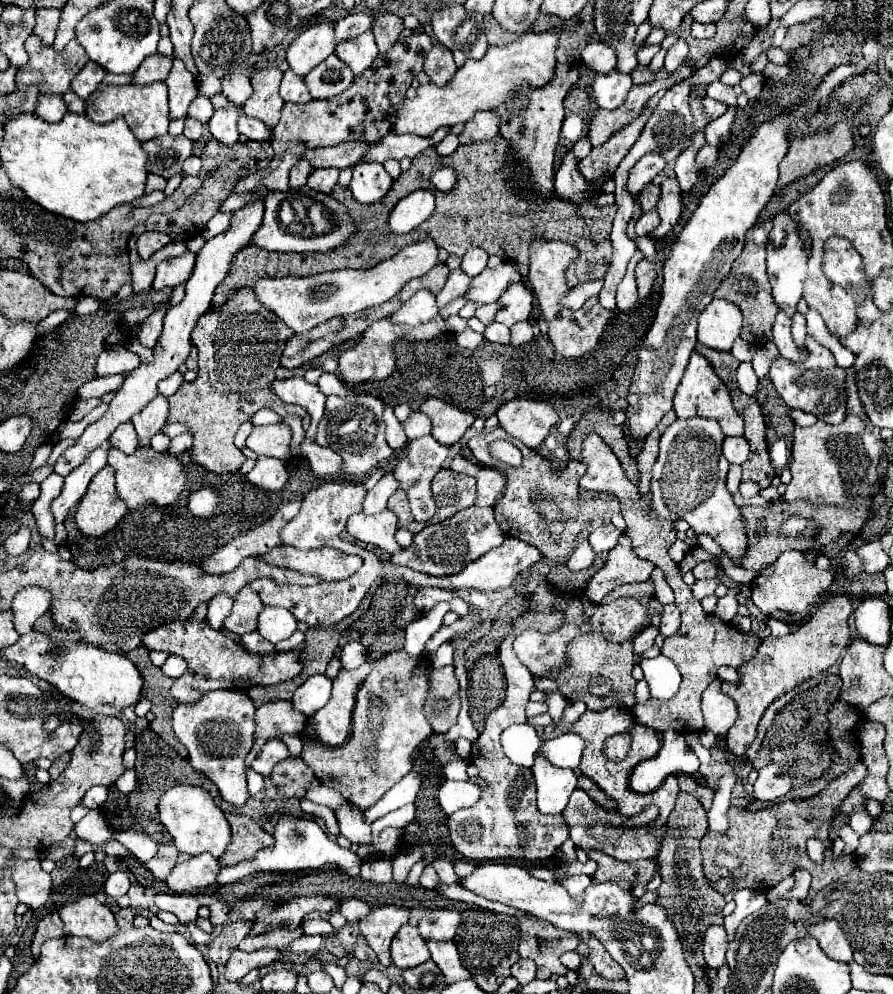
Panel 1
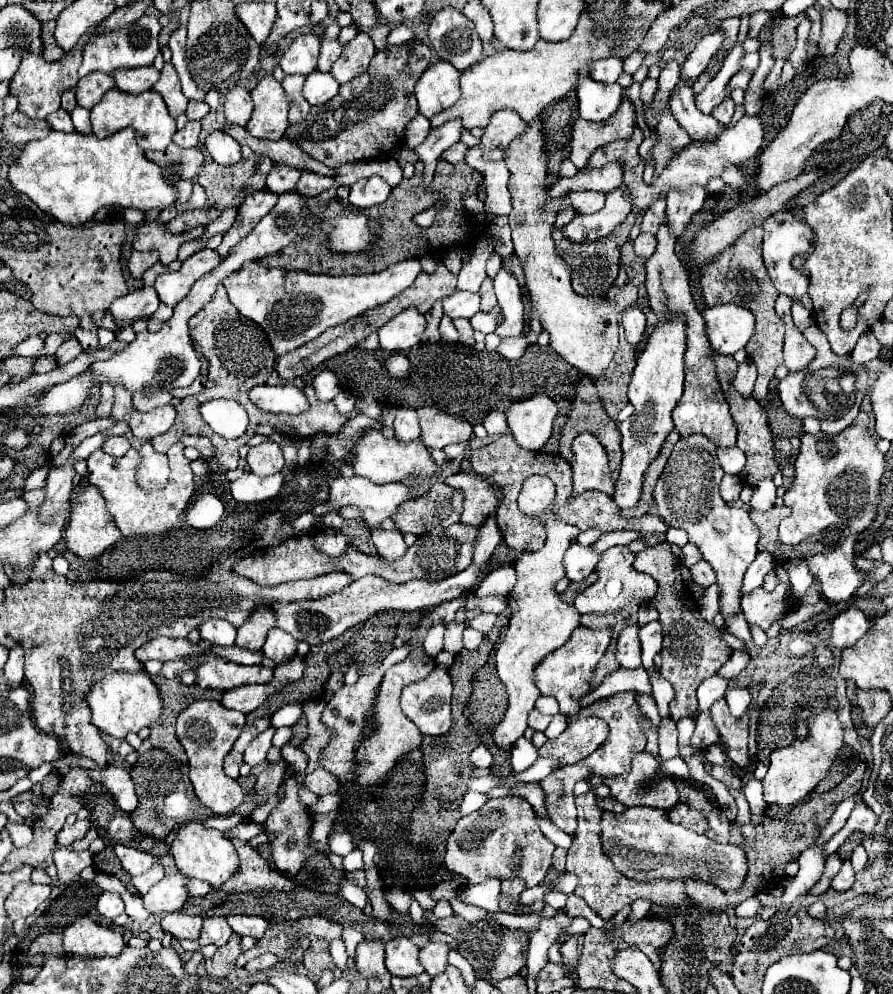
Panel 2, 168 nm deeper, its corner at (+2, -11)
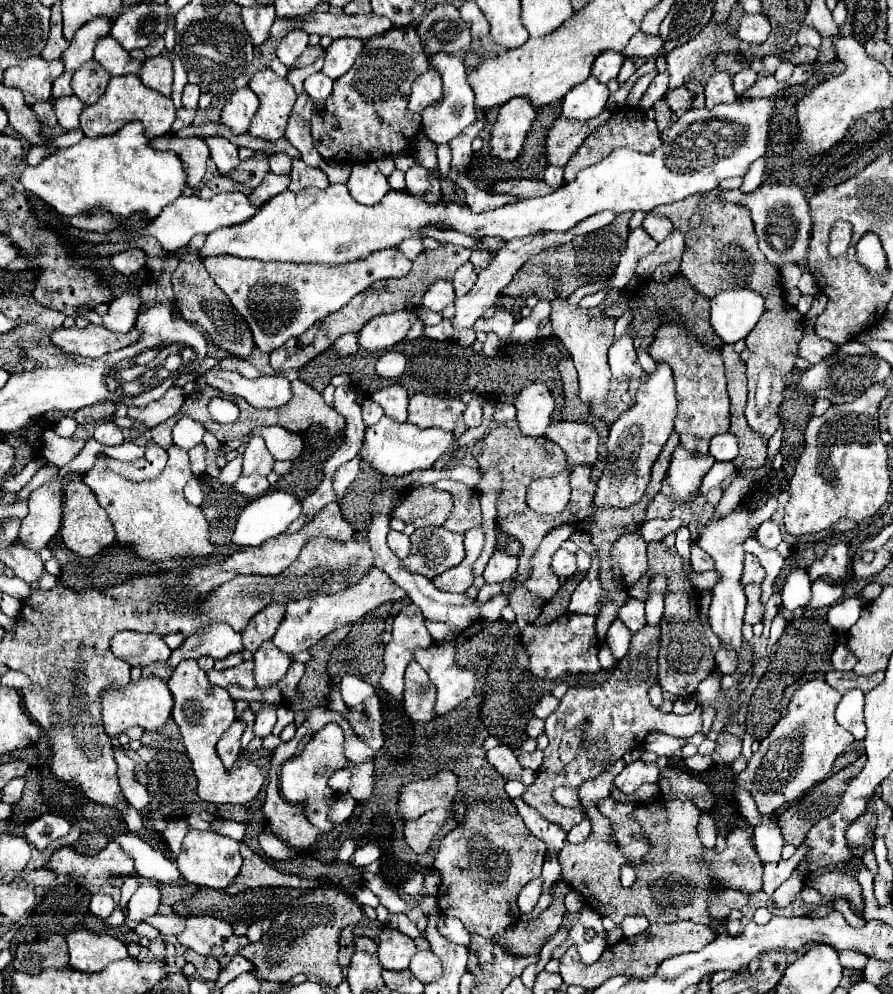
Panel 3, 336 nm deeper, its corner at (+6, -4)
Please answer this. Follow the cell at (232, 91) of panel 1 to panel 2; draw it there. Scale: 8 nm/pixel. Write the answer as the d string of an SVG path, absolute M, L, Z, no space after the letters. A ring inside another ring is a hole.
M242 86L234 88L232 92L226 94L226 100L224 100L224 114L226 114L226 120L230 120L232 124L238 124L238 126L246 126L246 122L250 120L250 114L252 114L252 98L250 98L250 92Z

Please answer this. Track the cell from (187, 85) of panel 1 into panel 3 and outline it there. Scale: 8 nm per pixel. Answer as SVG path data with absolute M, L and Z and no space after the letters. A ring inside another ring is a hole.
M164 55L146 59L140 69L140 79L146 87L170 97L170 93L172 93L172 61Z

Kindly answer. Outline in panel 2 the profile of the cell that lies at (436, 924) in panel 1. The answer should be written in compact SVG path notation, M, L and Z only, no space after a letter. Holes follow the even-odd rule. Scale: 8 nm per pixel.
M428 940L420 948L420 962L422 962L424 970L430 976L436 976L436 974L444 972L448 952L450 952L450 946L446 942L432 942L432 940Z

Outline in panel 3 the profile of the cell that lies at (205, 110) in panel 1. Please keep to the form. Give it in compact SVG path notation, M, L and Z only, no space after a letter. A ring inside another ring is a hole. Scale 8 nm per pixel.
M186 85L184 93L182 93L182 105L188 109L196 109L198 107L198 97L200 97L200 89L196 85Z

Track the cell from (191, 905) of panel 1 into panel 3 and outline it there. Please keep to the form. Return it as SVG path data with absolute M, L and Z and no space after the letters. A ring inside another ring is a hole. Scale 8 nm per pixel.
M188 917L186 929L176 937L184 947L194 949L202 957L210 957L214 947L220 947L228 957L236 955L240 947L248 945L246 937L234 935L232 927L214 917Z

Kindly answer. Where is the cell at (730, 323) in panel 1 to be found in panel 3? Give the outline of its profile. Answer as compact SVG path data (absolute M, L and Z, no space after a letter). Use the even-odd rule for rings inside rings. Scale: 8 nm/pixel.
M752 289L722 291L710 299L712 327L724 343L744 339L764 311L764 297Z

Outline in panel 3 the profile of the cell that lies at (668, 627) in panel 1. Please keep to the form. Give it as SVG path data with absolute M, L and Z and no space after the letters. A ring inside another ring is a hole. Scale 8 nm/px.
M628 597L628 599L624 601L624 605L618 609L618 619L620 619L632 633L640 631L640 629L646 625L644 601Z

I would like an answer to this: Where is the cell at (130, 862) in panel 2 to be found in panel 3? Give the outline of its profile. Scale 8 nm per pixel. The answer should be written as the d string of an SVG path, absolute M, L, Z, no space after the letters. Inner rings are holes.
M110 841L106 849L96 855L81 855L69 847L56 850L48 855L44 869L57 875L84 877L88 881L88 887L98 891L110 879L130 875L134 871L134 863L114 841Z

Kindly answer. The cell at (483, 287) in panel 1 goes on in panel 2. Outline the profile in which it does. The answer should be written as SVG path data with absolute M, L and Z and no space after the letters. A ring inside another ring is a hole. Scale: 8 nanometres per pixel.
M456 290L452 296L444 298L444 314L450 318L472 318L480 312L480 294Z

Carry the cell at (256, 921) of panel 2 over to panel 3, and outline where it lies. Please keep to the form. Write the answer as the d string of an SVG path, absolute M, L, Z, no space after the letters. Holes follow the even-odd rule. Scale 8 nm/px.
M264 919L264 921L256 921L256 923L252 923L250 927L248 927L248 939L250 941L260 941L260 937L270 929L270 919Z

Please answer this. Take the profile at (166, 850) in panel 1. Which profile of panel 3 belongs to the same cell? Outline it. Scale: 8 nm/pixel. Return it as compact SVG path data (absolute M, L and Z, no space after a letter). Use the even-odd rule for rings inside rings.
M130 875L130 877L126 877L124 885L120 887L120 891L122 891L122 897L120 897L120 907L122 907L122 909L126 909L126 903L128 903L128 899L130 899L130 897L132 897L132 893L136 891L136 887L140 885L138 881L140 881L138 877L132 877L132 875Z

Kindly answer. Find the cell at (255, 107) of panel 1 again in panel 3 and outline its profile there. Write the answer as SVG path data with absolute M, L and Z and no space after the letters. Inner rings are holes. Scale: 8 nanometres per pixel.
M264 69L250 79L250 89L260 99L260 107L250 123L250 135L266 141L284 137L290 111L296 103L292 85L272 69Z

